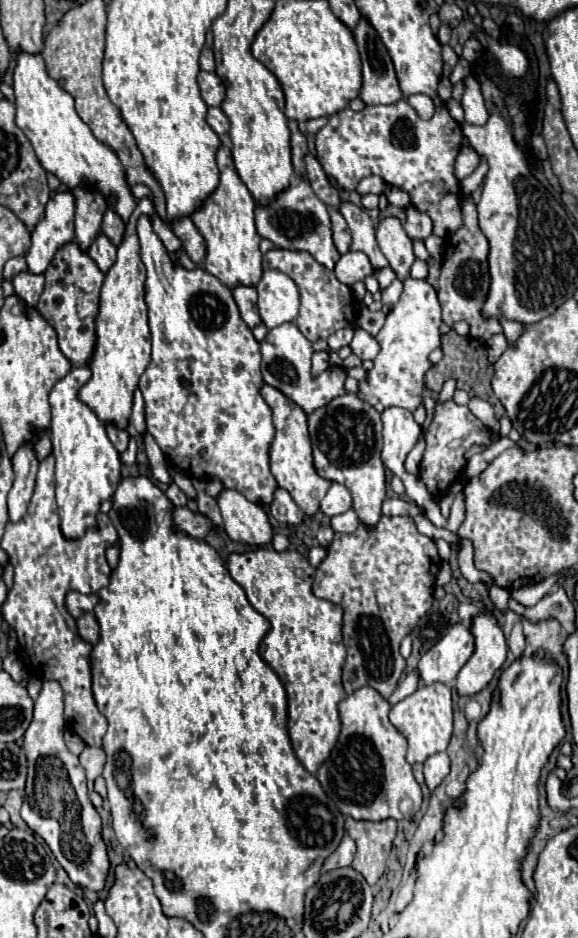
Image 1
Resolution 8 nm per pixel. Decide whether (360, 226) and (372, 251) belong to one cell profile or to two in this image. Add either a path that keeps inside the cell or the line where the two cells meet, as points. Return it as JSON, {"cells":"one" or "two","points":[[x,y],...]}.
{"cells":"one","points":[[367,239]]}

